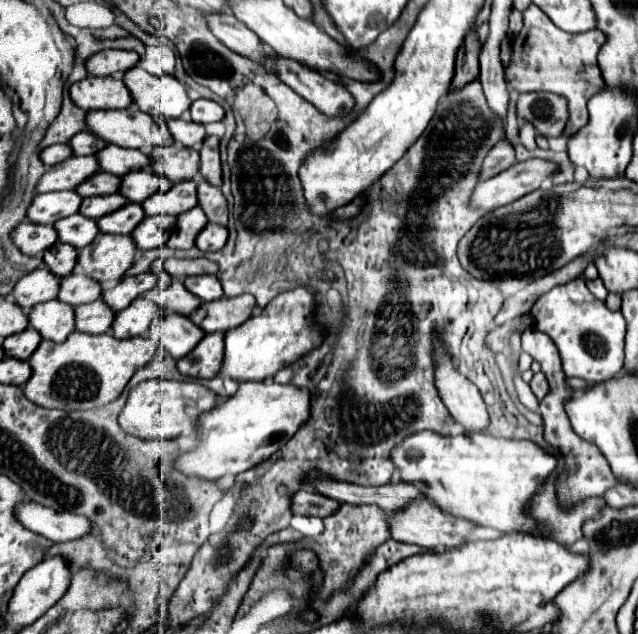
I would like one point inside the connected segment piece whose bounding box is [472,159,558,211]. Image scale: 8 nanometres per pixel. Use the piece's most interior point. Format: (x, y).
(521, 178)

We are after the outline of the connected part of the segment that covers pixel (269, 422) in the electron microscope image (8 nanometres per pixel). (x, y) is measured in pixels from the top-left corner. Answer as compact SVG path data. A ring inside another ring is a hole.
M246 381L240 383L234 397L222 401L212 411L200 415L200 445L182 453L174 467L186 475L198 475L206 479L220 479L224 475L238 475L242 471L252 469L260 461L266 461L272 453L276 453L310 417L310 391L296 385L280 385L274 381Z

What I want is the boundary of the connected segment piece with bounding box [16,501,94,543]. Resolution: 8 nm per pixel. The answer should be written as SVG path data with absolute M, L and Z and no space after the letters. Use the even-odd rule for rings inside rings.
M24 501L22 505L18 505L16 517L30 531L34 531L46 539L52 539L56 543L82 539L82 537L90 535L94 529L94 523L82 515L58 513L50 507L42 507L34 501Z

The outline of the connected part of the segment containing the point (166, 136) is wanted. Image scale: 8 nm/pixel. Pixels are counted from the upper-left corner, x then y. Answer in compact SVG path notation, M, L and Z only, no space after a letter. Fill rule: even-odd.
M132 105L128 109L114 109L114 111L90 111L86 115L86 125L94 135L104 139L106 143L114 143L118 147L142 149L144 153L148 153L150 149L154 149L158 145L174 143L170 131L168 131L166 120L161 117L158 122L154 117L150 117L148 113L142 113L136 105Z

